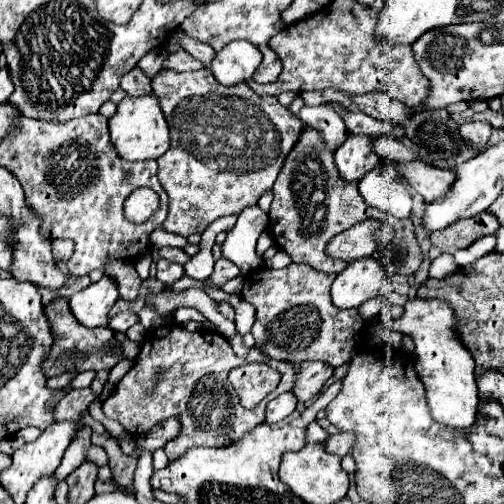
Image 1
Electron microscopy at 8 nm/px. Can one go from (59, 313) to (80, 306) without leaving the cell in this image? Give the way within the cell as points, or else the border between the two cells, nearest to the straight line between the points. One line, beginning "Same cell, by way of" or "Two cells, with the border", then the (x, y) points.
Two cells, with the border (69, 300), (70, 311), (72, 312), (72, 315), (75, 317), (75, 320), (78, 321), (80, 325), (89, 328), (108, 326)

